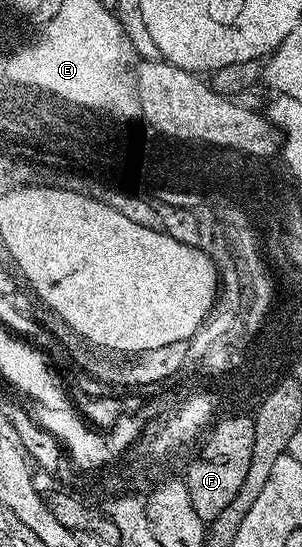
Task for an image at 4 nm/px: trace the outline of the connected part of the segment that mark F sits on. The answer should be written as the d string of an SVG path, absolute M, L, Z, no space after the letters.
M227 414L210 429L208 438L198 449L203 460L194 457L187 468L185 483L189 490L189 498L193 502L193 510L197 510L204 522L210 522L237 498L237 490L245 482L245 474L249 471L249 462L253 459L253 426L254 419L247 414Z

